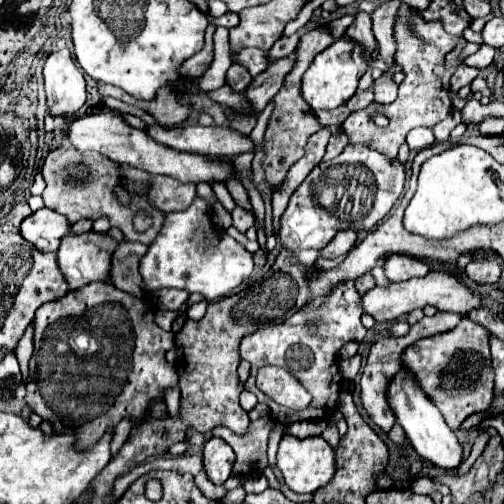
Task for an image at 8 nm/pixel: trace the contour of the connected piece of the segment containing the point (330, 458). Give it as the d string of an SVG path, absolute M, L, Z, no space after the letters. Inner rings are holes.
M284 434L278 446L278 468L284 476L284 482L290 490L304 494L304 492L316 492L318 488L326 486L336 472L336 458L332 446L322 436L308 436L308 438L296 438L290 434Z

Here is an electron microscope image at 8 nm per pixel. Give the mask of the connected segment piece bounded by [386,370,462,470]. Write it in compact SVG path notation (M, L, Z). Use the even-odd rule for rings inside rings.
M400 370L392 384L388 386L386 398L390 402L390 408L396 414L396 422L404 428L410 444L418 452L418 456L432 466L438 466L442 470L456 470L462 464L462 444L458 442L456 434L446 426L442 414L436 410L436 406L422 394L420 386L414 382L414 378L406 372Z

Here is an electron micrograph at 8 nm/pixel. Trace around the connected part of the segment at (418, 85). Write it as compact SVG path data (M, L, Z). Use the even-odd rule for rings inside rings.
M400 4L394 36L398 44L396 66L400 66L402 72L406 74L404 82L400 84L398 98L388 106L380 106L372 102L368 108L352 112L342 124L342 130L348 134L350 142L366 142L378 148L388 158L398 156L398 148L406 142L406 134L412 128L416 126L434 128L438 122L442 122L450 114L452 110L452 102L448 98L450 78L454 70L458 68L458 54L466 46L464 38L454 38L438 22L424 22L422 16L414 12L414 8L408 4ZM408 24L414 24L414 32L408 30ZM374 112L388 116L390 124L386 128L378 128L374 122L370 122L370 116Z

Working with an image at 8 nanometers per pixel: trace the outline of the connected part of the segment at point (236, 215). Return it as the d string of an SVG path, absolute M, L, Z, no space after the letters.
M236 206L236 210L232 212L232 226L238 228L242 234L254 226L254 216L246 210L242 210L240 206Z

